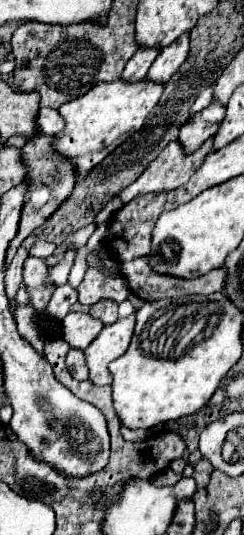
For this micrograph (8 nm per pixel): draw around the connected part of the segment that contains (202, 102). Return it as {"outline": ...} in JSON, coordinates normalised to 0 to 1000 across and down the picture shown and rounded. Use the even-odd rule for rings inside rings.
{"outline":[[[881,155],[873,159],[840,164],[807,181],[799,191],[779,202],[779,219],[799,215],[803,211],[828,207],[844,202],[873,185],[873,166],[881,164]]]}

